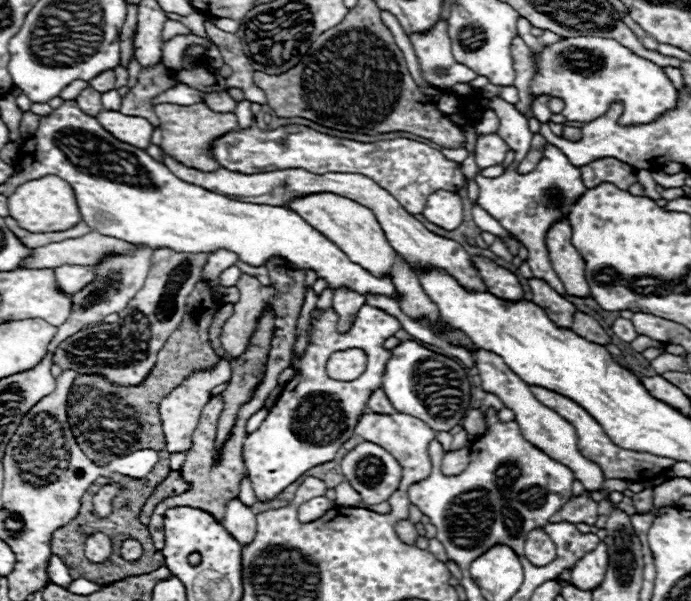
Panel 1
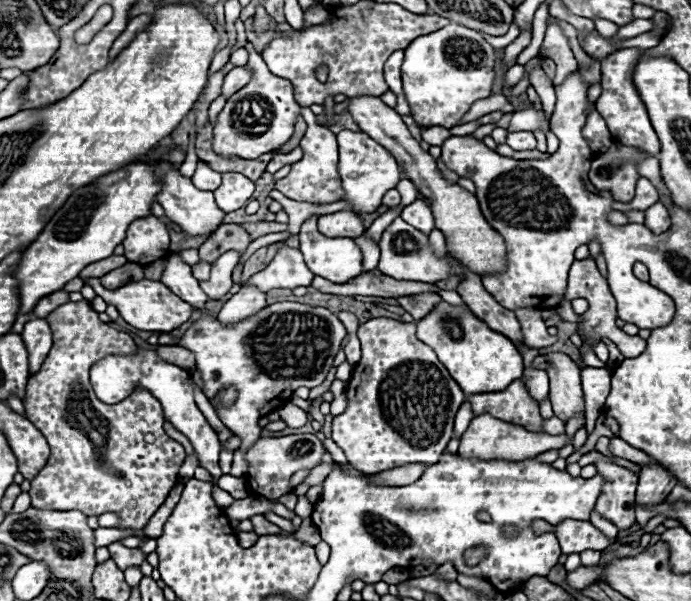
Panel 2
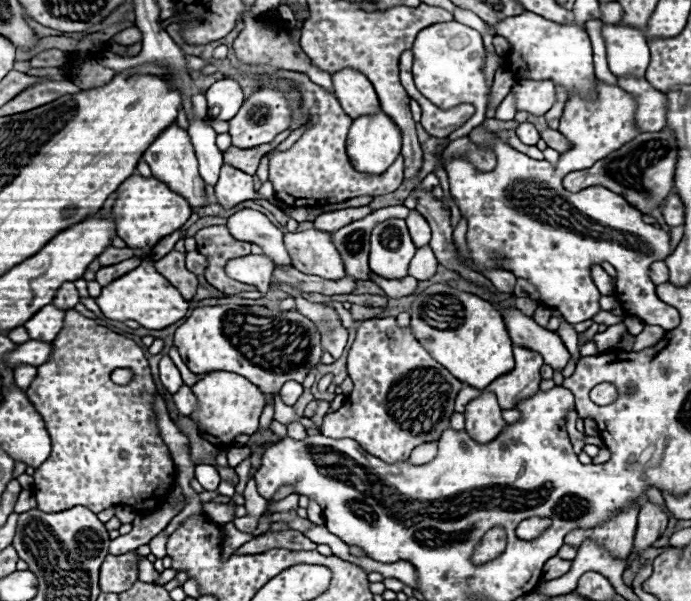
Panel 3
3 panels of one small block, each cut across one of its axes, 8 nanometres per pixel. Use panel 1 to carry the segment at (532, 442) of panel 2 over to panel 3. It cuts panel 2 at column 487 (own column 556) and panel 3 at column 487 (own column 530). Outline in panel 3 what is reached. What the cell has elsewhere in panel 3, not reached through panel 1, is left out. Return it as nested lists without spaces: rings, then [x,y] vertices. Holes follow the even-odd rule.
[[[482,392],[476,400],[466,406],[466,432],[476,442],[492,442],[504,428],[502,408],[496,402],[496,396]]]

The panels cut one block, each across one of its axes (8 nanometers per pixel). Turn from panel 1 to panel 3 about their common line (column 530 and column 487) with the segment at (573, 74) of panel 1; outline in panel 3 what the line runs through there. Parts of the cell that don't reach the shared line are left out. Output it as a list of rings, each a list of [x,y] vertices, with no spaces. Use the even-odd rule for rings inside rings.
[[[454,20],[434,24],[428,26],[426,30],[420,30],[420,34],[414,40],[412,52],[414,52],[412,76],[422,96],[426,96],[436,106],[442,106],[444,110],[470,102],[478,110],[478,124],[480,124],[488,100],[488,84],[482,72],[486,62],[486,50],[480,32]]]

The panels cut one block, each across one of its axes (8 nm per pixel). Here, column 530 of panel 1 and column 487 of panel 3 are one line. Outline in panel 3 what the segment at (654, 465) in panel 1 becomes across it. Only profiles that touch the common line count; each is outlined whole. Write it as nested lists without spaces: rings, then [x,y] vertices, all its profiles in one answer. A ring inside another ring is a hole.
[[[514,346],[514,360],[516,366],[510,374],[500,376],[498,380],[486,386],[486,390],[496,394],[498,404],[504,410],[512,410],[518,406],[518,402],[522,402],[522,398],[530,398],[530,394],[536,394],[540,384],[540,354]]]

